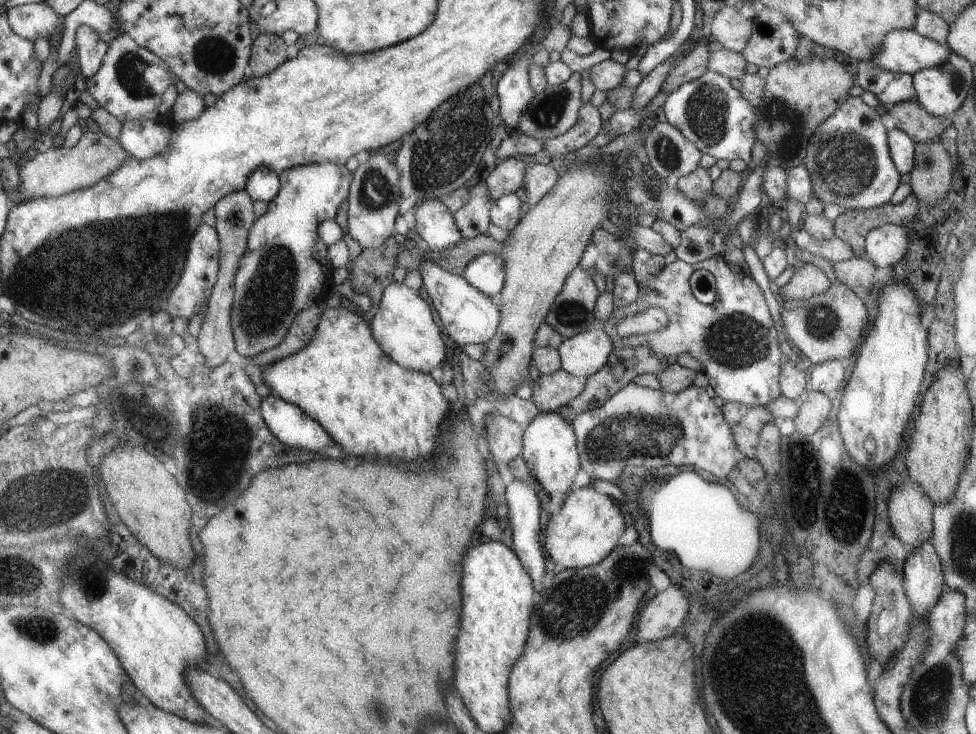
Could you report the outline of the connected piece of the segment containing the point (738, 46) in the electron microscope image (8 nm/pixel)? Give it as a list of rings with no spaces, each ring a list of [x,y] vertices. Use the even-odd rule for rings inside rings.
[[[738,3],[724,5],[712,16],[710,34],[712,46],[731,52],[741,52],[751,34],[751,20],[739,14]]]

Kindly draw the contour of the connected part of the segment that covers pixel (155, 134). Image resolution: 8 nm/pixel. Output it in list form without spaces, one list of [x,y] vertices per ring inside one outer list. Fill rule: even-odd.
[[[160,119],[124,120],[119,138],[129,156],[146,159],[159,156],[169,148],[171,131]]]

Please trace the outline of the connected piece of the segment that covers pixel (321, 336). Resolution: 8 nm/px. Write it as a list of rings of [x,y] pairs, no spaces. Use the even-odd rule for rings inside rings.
[[[337,306],[321,309],[320,313],[317,328],[312,330],[309,342],[301,350],[260,368],[261,380],[271,390],[270,394],[304,409],[305,414],[321,424],[345,454],[397,456],[401,460],[429,456],[435,446],[437,426],[447,412],[447,402],[443,404],[443,396],[439,386],[431,380],[431,374],[401,368],[385,356],[372,336],[370,324],[359,312],[352,313]]]

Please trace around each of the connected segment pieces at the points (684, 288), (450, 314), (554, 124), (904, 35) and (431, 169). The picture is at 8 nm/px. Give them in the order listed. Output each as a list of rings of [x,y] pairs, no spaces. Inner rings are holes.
[[[722,255],[710,256],[692,265],[677,259],[667,263],[655,276],[649,278],[647,288],[643,292],[638,292],[637,300],[633,304],[628,304],[623,308],[614,308],[607,320],[598,321],[597,325],[603,328],[609,337],[612,337],[614,347],[617,348],[649,346],[653,348],[657,356],[689,354],[691,358],[699,362],[708,378],[708,385],[724,402],[737,402],[745,407],[756,408],[771,404],[779,396],[780,386],[777,386],[777,376],[779,376],[781,352],[777,352],[773,320],[769,316],[763,292],[749,278],[747,272],[735,272],[730,269]],[[649,307],[657,307],[665,311],[667,314],[665,328],[645,334],[631,334],[623,338],[615,332],[615,326],[621,318],[643,312]]]
[[[423,258],[418,270],[421,274],[423,288],[429,295],[429,300],[437,311],[437,316],[445,327],[447,336],[454,343],[458,346],[479,344],[493,336],[499,324],[499,308],[492,302],[491,296],[481,294],[481,290],[473,288],[473,285],[469,284],[463,276],[439,268],[432,260]]]
[[[572,74],[565,82],[557,86],[549,86],[543,92],[538,92],[529,103],[528,110],[517,124],[514,132],[535,138],[535,140],[547,140],[563,134],[577,118],[579,108],[581,108],[581,75]]]
[[[896,30],[885,35],[881,50],[871,62],[881,70],[913,75],[922,68],[947,63],[951,54],[947,44],[929,40],[914,30]]]
[[[479,82],[473,84],[469,92],[460,92],[453,100],[445,100],[421,128],[413,128],[397,150],[394,162],[400,173],[399,214],[413,210],[421,200],[440,199],[463,187],[479,168],[491,132],[494,132],[493,112],[489,110],[489,102]]]

